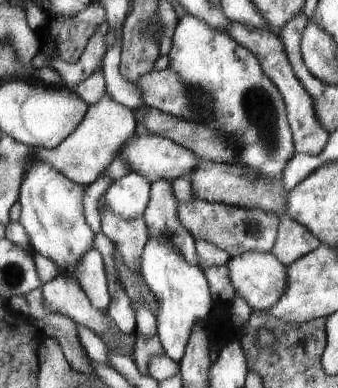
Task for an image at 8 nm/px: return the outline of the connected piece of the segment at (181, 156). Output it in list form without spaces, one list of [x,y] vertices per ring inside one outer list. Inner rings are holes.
[[[136,134],[130,142],[126,142],[122,146],[122,150],[118,152],[118,156],[114,160],[126,160],[128,164],[128,174],[140,174],[142,178],[146,178],[150,182],[150,186],[156,180],[174,180],[176,178],[186,177],[196,170],[200,158],[194,156],[192,152],[188,152],[182,146],[176,146],[174,142],[166,140],[161,136],[155,134],[148,134],[147,136],[138,136]]]

